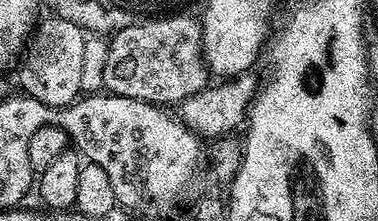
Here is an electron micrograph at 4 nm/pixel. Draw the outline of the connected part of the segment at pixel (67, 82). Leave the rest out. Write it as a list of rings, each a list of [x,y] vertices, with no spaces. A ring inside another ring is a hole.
[[[47,17],[36,26],[22,56],[19,67],[19,83],[24,96],[41,101],[47,107],[71,107],[81,95],[81,64],[85,33],[73,21]]]

